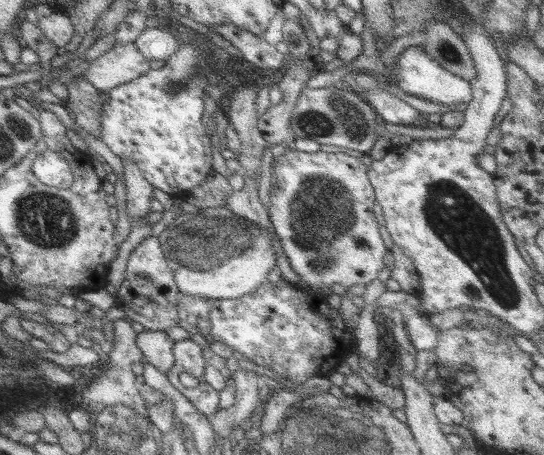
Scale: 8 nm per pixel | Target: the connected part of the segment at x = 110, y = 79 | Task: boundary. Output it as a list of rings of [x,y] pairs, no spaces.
[[[133,42],[117,43],[92,60],[83,76],[98,91],[127,83],[149,70],[148,61],[136,50]]]

